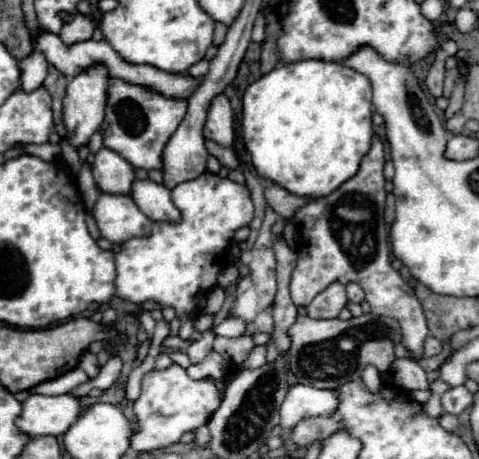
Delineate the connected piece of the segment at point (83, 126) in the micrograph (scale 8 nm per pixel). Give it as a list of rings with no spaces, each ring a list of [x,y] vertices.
[[[93,64],[91,68],[79,72],[67,86],[67,96],[63,100],[63,122],[67,126],[67,140],[75,148],[79,148],[81,144],[89,142],[91,134],[103,124],[109,78],[111,78],[109,70],[103,64]]]

